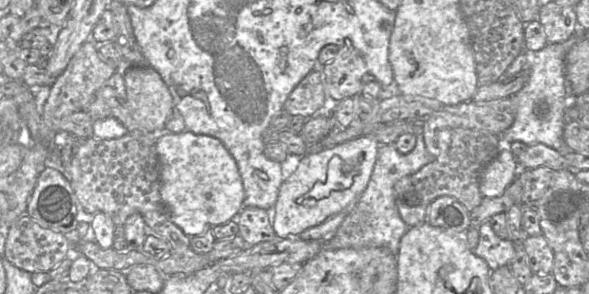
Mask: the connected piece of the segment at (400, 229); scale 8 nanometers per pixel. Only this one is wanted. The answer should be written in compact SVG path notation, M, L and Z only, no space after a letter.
M423 134L416 135L416 144L407 154L400 153L394 144L381 145L370 180L358 198L353 210L345 217L335 235L322 242L322 250L343 248L385 247L397 254L400 240L409 228L402 220L394 199L395 183L419 171L433 162L433 156L426 149Z

